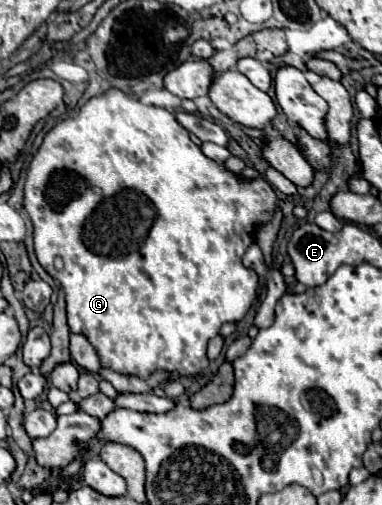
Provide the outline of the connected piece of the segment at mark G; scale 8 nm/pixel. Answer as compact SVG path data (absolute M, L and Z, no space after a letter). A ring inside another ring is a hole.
M114 87L108 89L104 95L92 97L76 117L60 121L54 129L46 133L38 153L28 167L24 183L24 209L34 225L36 257L44 271L60 283L66 295L70 331L84 335L92 343L92 347L100 355L102 367L124 375L136 375L140 379L148 379L154 371L176 371L180 377L196 377L208 367L208 339L216 337L224 323L238 323L258 297L258 275L242 265L242 257L246 249L256 241L258 227L262 227L262 223L268 223L278 207L278 195L266 179L244 179L242 175L228 171L222 163L208 159L202 149L190 139L190 133L176 121L174 113L162 107L144 105L134 95L128 95ZM56 257L64 261L62 271L54 269Z

